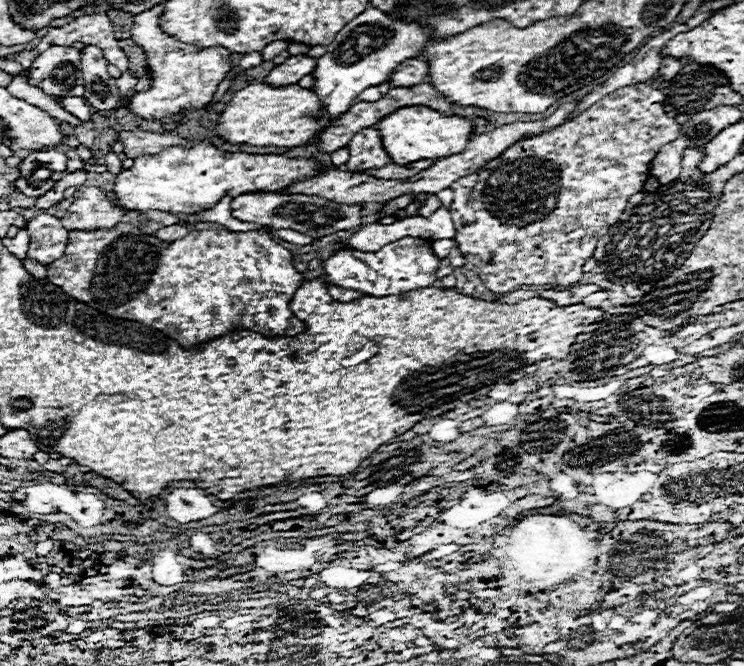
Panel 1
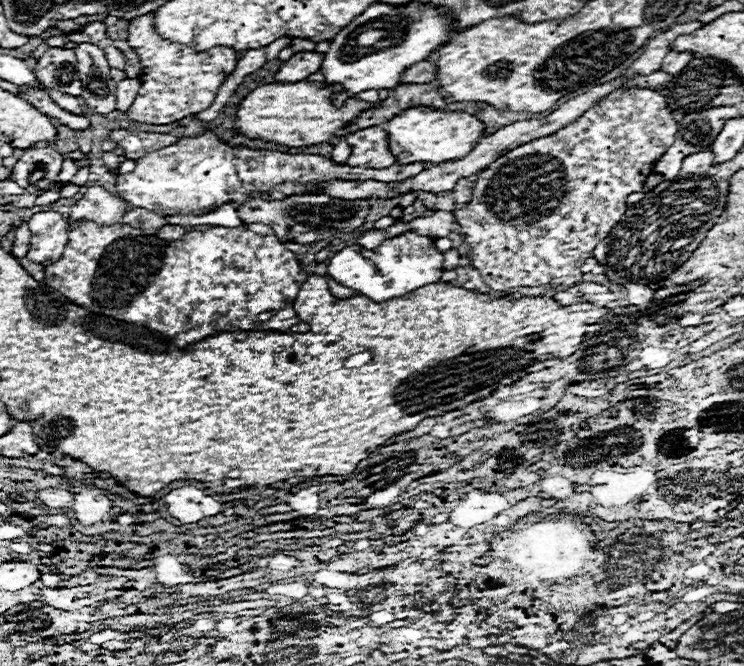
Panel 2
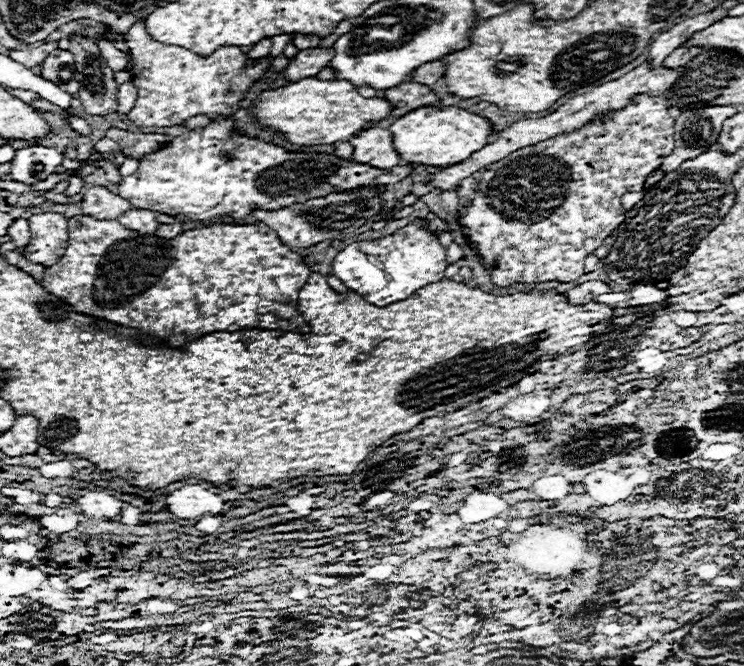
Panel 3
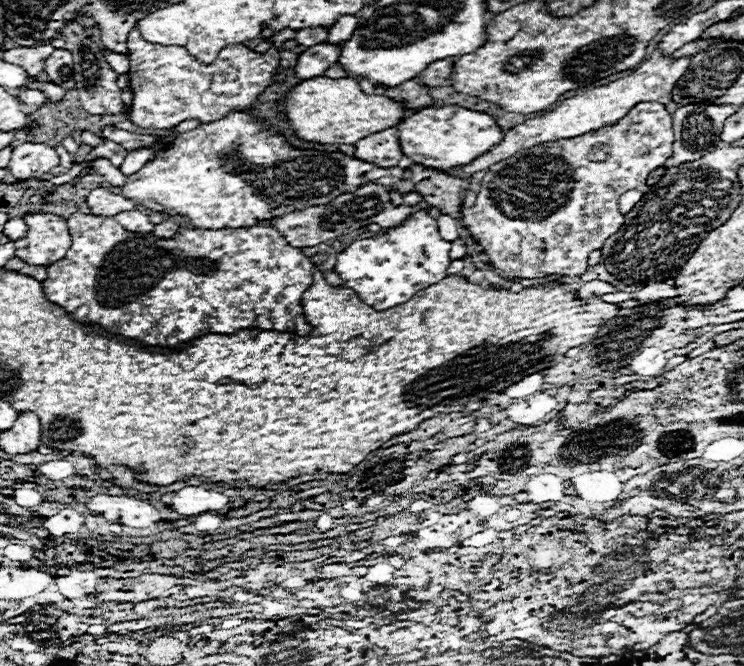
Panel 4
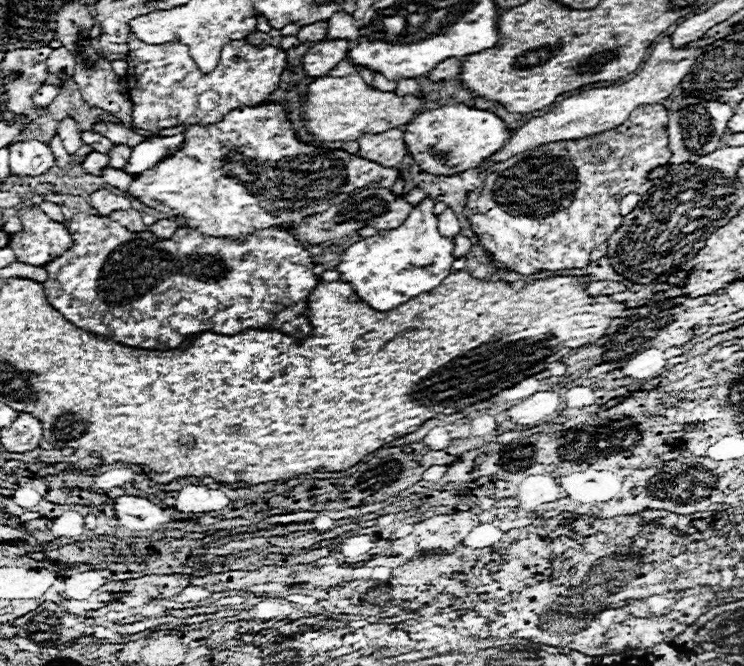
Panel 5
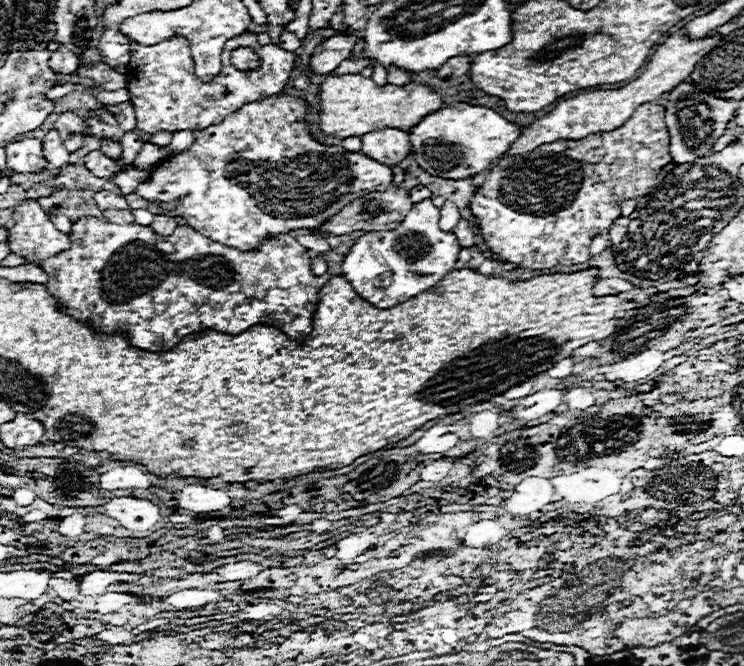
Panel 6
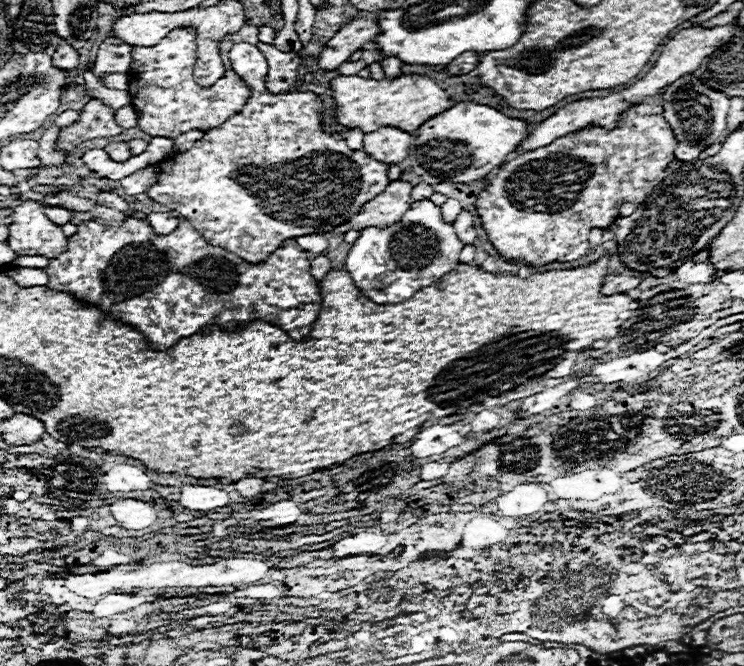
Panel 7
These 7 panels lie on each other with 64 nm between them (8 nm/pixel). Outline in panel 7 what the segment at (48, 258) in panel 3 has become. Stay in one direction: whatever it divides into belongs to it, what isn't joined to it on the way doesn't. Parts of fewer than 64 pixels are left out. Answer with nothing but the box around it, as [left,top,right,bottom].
[8,200,68,258]

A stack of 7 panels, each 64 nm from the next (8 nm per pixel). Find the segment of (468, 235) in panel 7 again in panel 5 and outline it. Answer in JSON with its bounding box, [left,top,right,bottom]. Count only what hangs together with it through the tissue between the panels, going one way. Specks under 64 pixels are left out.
[454,234,470,258]

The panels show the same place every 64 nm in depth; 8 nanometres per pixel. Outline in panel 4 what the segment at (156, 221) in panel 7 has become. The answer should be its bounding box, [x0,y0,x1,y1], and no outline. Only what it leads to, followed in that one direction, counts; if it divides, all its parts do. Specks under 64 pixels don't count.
[152,220,180,238]

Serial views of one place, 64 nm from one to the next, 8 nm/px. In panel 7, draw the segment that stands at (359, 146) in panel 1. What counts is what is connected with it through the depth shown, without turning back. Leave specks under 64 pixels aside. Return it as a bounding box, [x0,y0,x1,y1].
[364,128,412,164]

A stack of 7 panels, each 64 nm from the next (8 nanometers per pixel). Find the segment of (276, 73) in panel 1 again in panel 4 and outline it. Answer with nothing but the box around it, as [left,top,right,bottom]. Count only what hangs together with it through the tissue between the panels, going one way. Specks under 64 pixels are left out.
[294,42,340,80]

